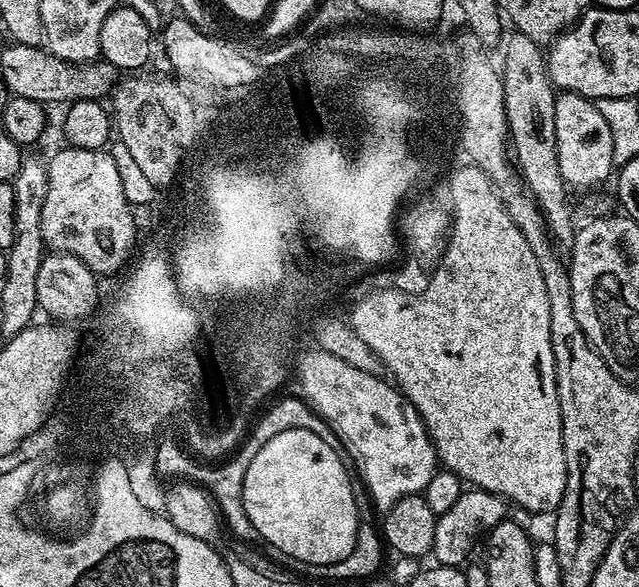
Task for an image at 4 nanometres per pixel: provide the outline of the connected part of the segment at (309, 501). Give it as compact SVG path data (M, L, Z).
M284 430L284 434L276 434L248 462L248 474L244 474L244 510L259 537L267 540L275 553L283 552L298 560L299 565L335 564L348 558L356 546L359 518L350 473L344 470L344 462L340 462L336 450L312 430Z

